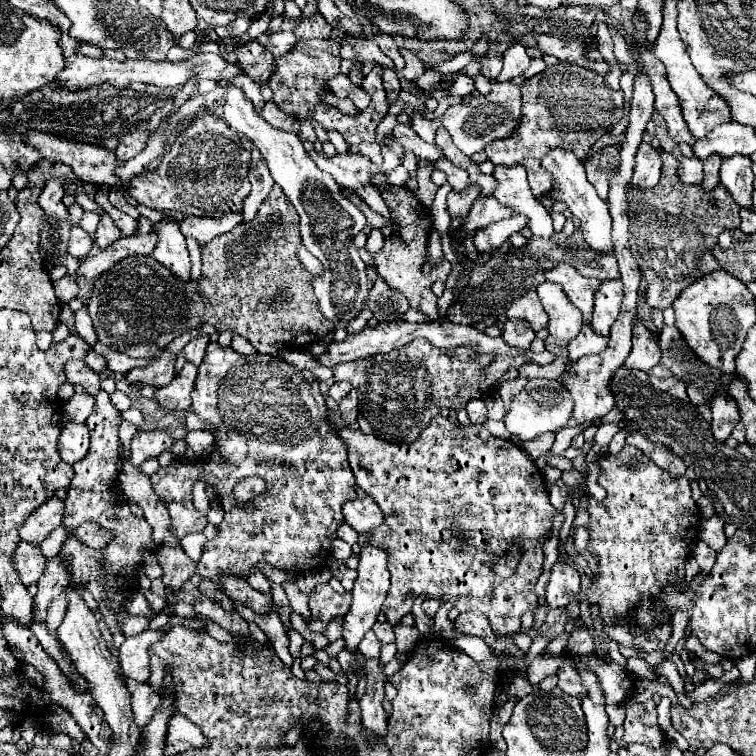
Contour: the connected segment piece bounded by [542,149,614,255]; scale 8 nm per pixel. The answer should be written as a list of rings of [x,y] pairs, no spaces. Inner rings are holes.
[[[554,149],[554,151],[550,151],[542,159],[542,165],[556,179],[556,187],[554,187],[554,191],[550,191],[552,199],[566,201],[566,205],[574,213],[574,217],[578,217],[582,221],[580,229],[582,229],[582,235],[584,235],[586,243],[590,245],[590,249],[596,251],[596,253],[602,253],[602,255],[614,253],[614,245],[612,245],[612,239],[610,239],[610,233],[612,233],[612,217],[608,213],[608,203],[602,201],[598,197],[598,193],[594,191],[594,187],[588,183],[586,171],[584,171],[584,161],[582,159],[576,159],[574,155],[570,155],[570,151]]]

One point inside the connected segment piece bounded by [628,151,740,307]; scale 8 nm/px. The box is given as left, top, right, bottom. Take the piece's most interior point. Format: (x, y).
(673, 227)

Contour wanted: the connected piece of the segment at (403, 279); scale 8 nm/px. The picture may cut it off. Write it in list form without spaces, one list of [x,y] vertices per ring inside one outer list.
[[[394,185],[394,191],[390,191],[390,195],[382,195],[382,199],[386,201],[388,209],[390,209],[390,221],[378,213],[374,213],[372,209],[366,207],[366,203],[362,203],[354,191],[346,191],[346,196],[364,215],[366,215],[367,224],[373,228],[390,227],[390,223],[396,223],[398,229],[400,229],[400,235],[392,235],[386,243],[384,243],[384,249],[374,255],[374,265],[378,269],[378,275],[396,291],[404,293],[406,299],[410,301],[410,307],[424,313],[428,319],[440,319],[440,313],[438,313],[438,297],[432,293],[432,283],[436,279],[446,279],[448,271],[452,269],[452,265],[444,259],[442,263],[438,263],[432,273],[428,275],[422,275],[422,265],[424,265],[424,255],[426,255],[426,241],[428,241],[428,233],[430,233],[430,227],[432,227],[432,215],[430,211],[416,199],[416,195],[404,187],[396,187]]]

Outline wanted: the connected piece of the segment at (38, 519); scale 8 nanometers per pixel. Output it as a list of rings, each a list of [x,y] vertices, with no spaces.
[[[56,497],[48,499],[20,527],[20,531],[18,531],[20,539],[40,545],[56,527],[62,525],[62,513],[64,513],[64,501],[60,501]]]

